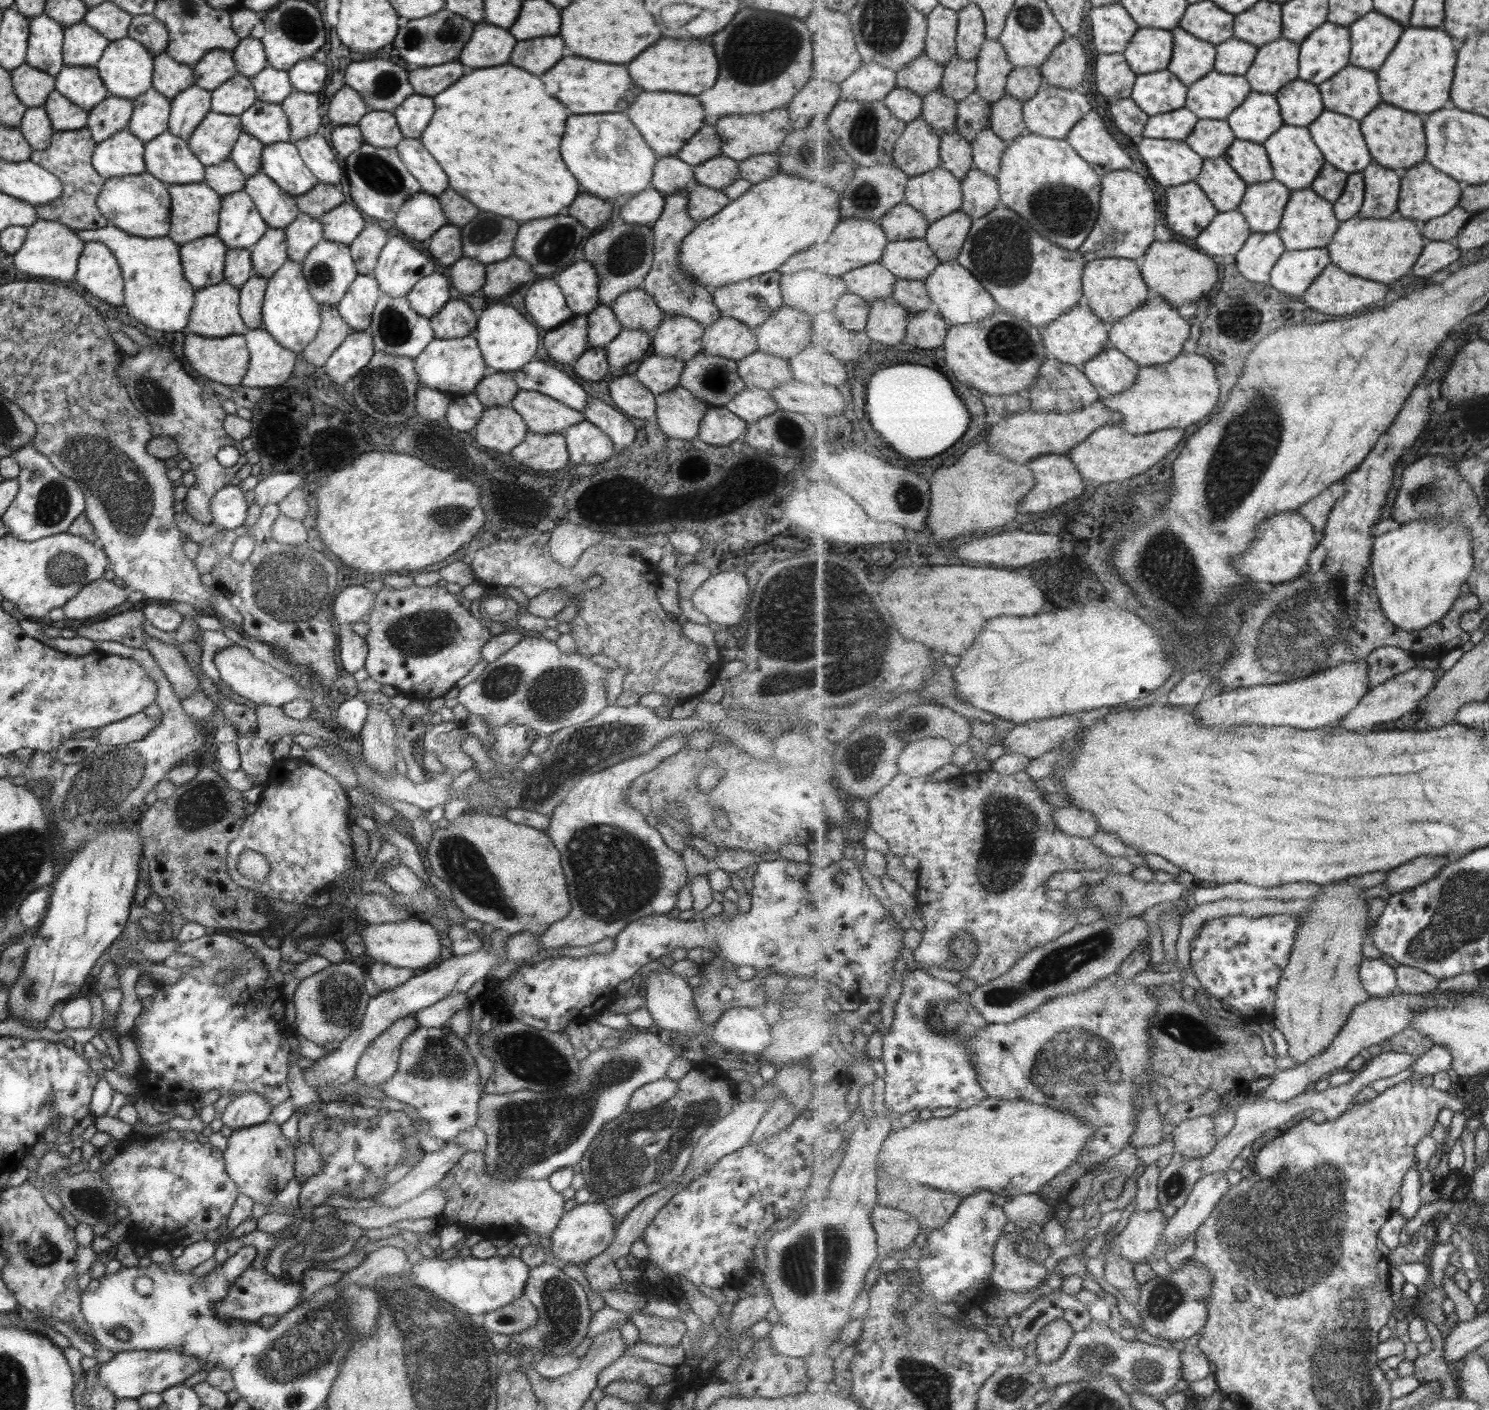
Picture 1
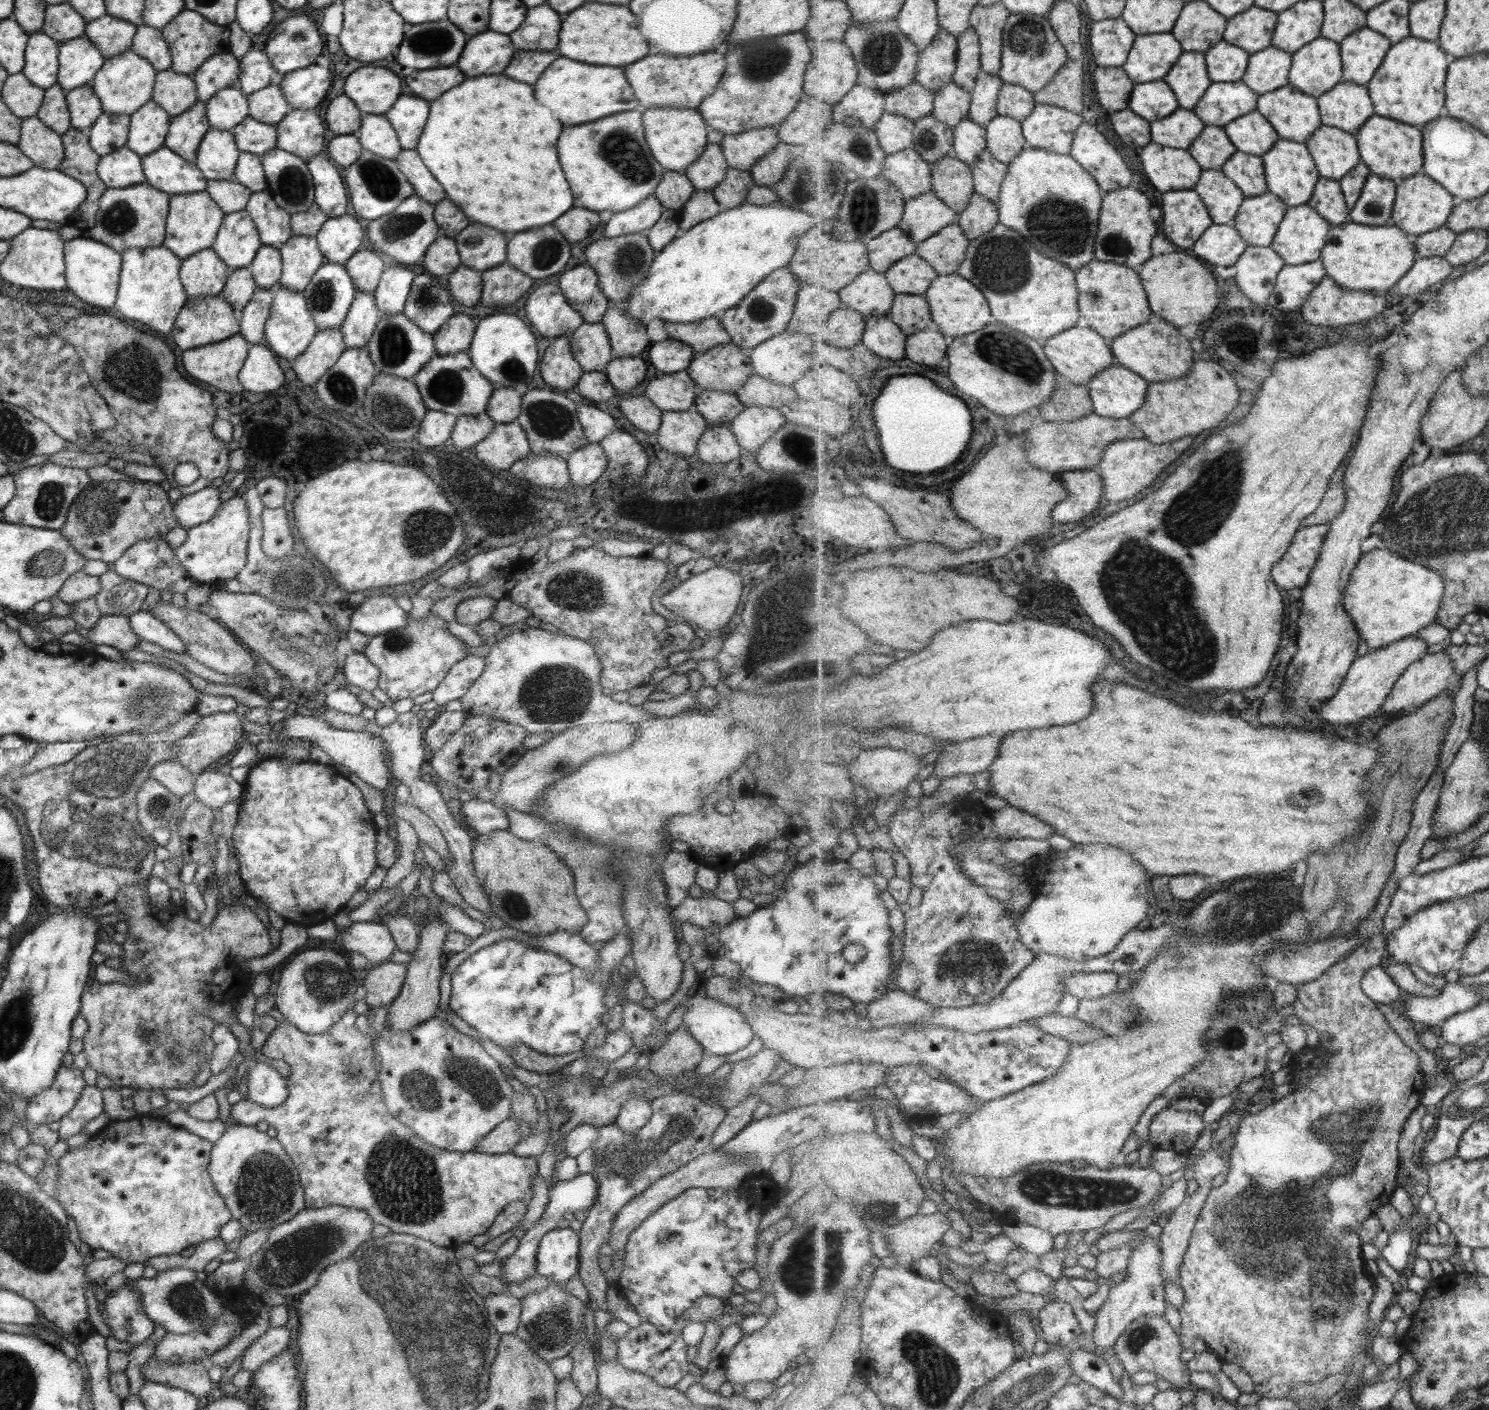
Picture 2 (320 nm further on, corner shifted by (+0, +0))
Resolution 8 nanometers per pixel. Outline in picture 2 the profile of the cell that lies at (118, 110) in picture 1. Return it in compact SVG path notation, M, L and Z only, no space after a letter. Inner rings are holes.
M102 112L92 128L86 131L91 150L101 157L123 148L129 121L128 115Z

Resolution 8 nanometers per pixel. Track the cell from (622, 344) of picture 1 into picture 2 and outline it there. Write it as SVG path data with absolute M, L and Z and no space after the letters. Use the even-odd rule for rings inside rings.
M615 357L605 367L604 375L609 384L619 392L627 392L638 386L645 378L646 363L640 357Z

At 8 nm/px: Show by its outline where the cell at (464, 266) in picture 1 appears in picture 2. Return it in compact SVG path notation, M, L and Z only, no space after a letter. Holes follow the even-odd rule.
M459 265L448 278L449 294L461 306L475 306L480 300L480 273L466 266Z

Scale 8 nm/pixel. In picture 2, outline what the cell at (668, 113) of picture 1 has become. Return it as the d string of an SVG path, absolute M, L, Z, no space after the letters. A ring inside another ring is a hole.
M651 108L641 114L641 120L647 146L653 158L665 171L683 172L701 156L708 143L705 139L707 126L695 108Z

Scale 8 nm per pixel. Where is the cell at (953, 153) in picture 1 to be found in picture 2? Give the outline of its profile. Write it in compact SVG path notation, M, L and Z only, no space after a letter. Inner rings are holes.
M954 154L932 165L932 185L932 191L959 214L976 193L973 169Z

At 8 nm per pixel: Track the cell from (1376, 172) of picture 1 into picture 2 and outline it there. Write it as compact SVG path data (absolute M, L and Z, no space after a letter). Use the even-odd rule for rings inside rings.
M1369 175L1364 191L1349 214L1349 219L1361 224L1383 227L1392 218L1398 186L1389 177Z

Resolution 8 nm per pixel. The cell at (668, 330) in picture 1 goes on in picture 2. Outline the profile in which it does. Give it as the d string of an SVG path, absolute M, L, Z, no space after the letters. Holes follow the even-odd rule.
M667 337L663 341L652 343L647 352L647 364L653 366L658 375L673 374L685 371L693 357L688 344Z

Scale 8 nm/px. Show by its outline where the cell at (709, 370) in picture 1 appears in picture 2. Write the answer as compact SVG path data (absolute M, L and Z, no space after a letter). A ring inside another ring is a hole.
M716 389L697 390L693 405L697 414L700 414L708 424L725 426L729 426L733 417L744 408L735 394L717 392Z

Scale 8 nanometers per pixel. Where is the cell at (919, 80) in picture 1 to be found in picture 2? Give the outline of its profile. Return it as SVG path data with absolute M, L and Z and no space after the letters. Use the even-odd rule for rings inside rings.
M913 82L909 87L887 93L884 109L891 114L900 114L916 121L932 114L935 95L924 85Z

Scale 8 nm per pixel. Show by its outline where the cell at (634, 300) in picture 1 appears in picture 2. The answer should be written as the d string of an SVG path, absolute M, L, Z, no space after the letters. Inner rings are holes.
M610 305L600 323L615 357L639 357L643 348L650 343L645 335L645 326L629 318L622 309Z

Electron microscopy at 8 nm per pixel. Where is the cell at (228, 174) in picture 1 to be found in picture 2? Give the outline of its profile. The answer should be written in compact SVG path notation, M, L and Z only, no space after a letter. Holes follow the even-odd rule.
M234 179L231 181L207 180L204 191L217 204L224 215L244 210L252 193Z

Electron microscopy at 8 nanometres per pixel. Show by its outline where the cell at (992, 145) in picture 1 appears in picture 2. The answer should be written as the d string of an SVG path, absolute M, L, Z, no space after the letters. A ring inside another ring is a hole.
M988 148L974 166L976 192L1000 204L1002 184L1008 174L1008 164L1001 162Z

